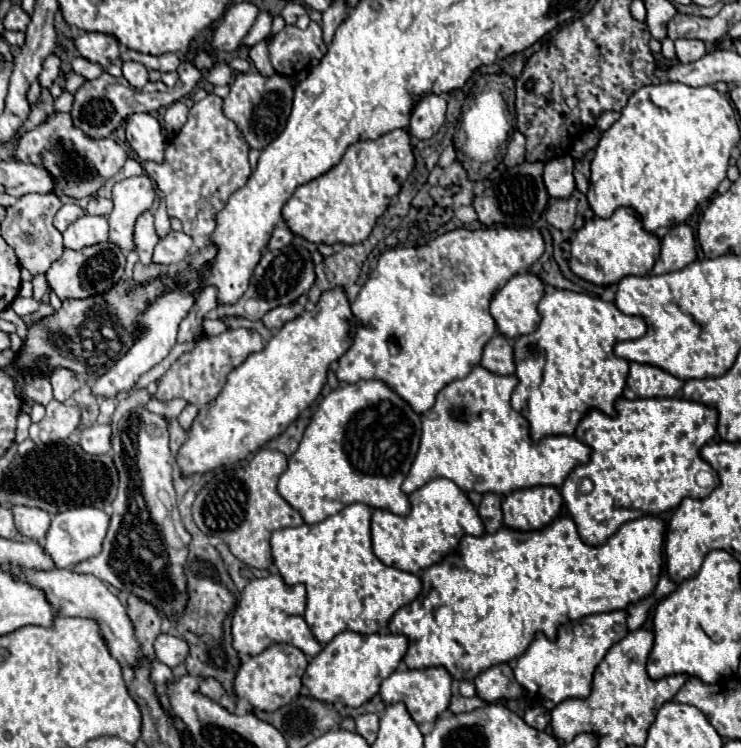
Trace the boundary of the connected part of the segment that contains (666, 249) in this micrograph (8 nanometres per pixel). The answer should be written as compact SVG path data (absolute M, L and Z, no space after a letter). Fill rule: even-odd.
M688 224L674 226L666 238L662 238L662 252L651 274L660 275L682 270L696 260L696 240Z

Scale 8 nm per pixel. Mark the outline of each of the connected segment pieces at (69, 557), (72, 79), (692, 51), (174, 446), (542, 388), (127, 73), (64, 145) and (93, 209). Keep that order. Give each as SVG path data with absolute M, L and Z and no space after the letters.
M82 506L82 508L70 508L66 512L60 512L52 518L50 530L44 538L44 550L46 554L52 556L56 568L70 568L86 558L96 556L102 550L108 524L110 524L110 516L102 508Z
M74 72L65 73L65 89L72 94L75 94L78 88L84 84L86 79Z
M678 40L676 42L676 58L686 64L702 58L706 54L706 46L702 40Z
M170 420L170 450L172 450L172 454L174 456L178 456L178 450L180 450L180 446L186 442L186 432L178 426L178 422L176 420Z
M550 290L538 304L542 316L540 326L526 336L518 336L514 342L516 378L520 380L512 394L512 408L530 422L532 440L540 440L550 434L572 436L578 422L590 410L600 410L606 416L616 416L616 400L622 396L626 386L630 362L614 354L614 346L624 340L636 340L646 334L646 320L642 316L628 316L616 308L614 302L606 302L588 294L570 290Z
M124 62L122 64L122 72L124 72L124 78L130 82L130 86L134 86L138 90L144 88L144 84L148 82L148 72L138 62Z
M52 114L42 126L26 132L20 138L16 158L30 164L42 162L42 166L56 178L56 194L84 198L94 194L108 178L116 176L122 170L128 154L124 146L120 146L112 138L86 138L78 128L72 126L70 114Z
M94 196L90 198L88 206L86 206L88 214L100 214L100 216L108 216L112 212L112 200L102 198L102 196Z

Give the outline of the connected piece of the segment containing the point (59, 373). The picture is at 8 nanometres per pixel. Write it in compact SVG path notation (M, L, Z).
M54 368L50 382L54 388L54 398L60 402L68 400L80 388L80 380L74 376L74 372L70 372L70 368Z

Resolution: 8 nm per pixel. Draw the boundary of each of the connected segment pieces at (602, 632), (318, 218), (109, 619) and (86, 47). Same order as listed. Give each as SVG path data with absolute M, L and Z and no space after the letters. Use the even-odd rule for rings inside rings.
M626 610L592 614L558 628L556 640L538 632L528 650L514 662L518 684L526 690L528 706L544 706L552 710L566 698L586 698L592 688L592 674L606 652L628 634Z
M392 130L376 140L348 146L340 164L294 190L282 208L282 218L294 236L314 244L360 244L376 220L384 214L390 198L400 192L402 182L414 168L414 154L406 130Z
M2 566L2 570L12 572L20 580L26 580L40 590L46 592L48 602L60 612L60 616L80 616L98 622L100 636L104 638L110 654L118 662L126 662L128 666L134 666L140 658L140 646L134 638L134 628L126 616L126 608L120 604L120 600L104 586L94 576L84 576L76 574L74 570L52 570L52 572L38 572L38 570L22 570L22 568L12 568L12 566Z
M84 32L74 40L74 46L82 58L100 64L102 68L120 56L120 44L112 36L100 32Z

